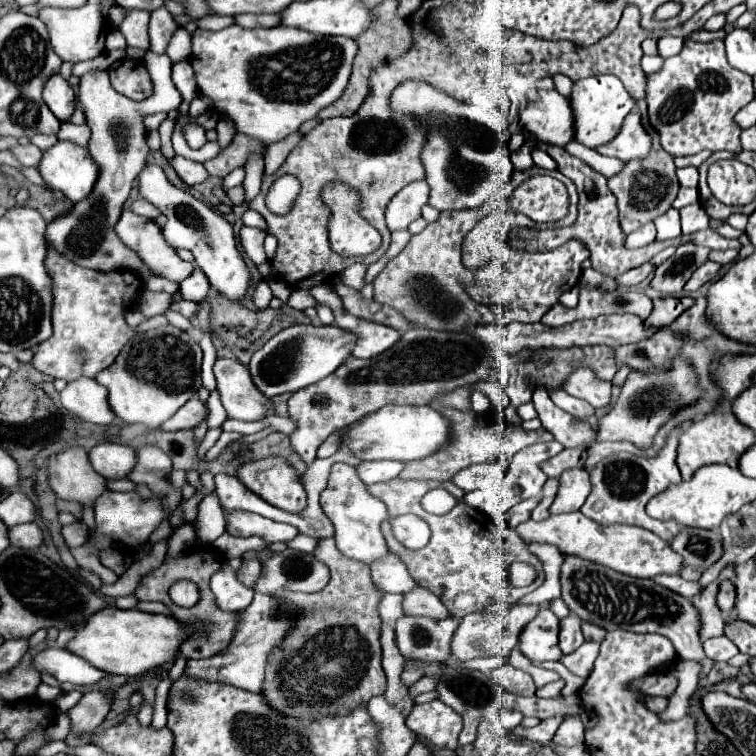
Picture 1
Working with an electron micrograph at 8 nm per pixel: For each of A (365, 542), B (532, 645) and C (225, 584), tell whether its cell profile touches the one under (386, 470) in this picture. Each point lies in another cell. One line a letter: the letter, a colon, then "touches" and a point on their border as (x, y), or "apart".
A: touches (360, 477)
B: apart
C: apart

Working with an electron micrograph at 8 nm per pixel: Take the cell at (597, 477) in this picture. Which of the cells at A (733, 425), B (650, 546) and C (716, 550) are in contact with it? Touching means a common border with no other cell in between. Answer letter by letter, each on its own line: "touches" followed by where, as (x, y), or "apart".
A: touches (676, 456)
B: touches (624, 524)
C: touches (675, 534)

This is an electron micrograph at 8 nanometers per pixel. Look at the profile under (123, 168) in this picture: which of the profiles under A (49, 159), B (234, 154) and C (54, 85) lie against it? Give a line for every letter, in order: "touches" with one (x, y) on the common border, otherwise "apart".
A: touches (96, 178)
B: apart
C: touches (76, 97)

